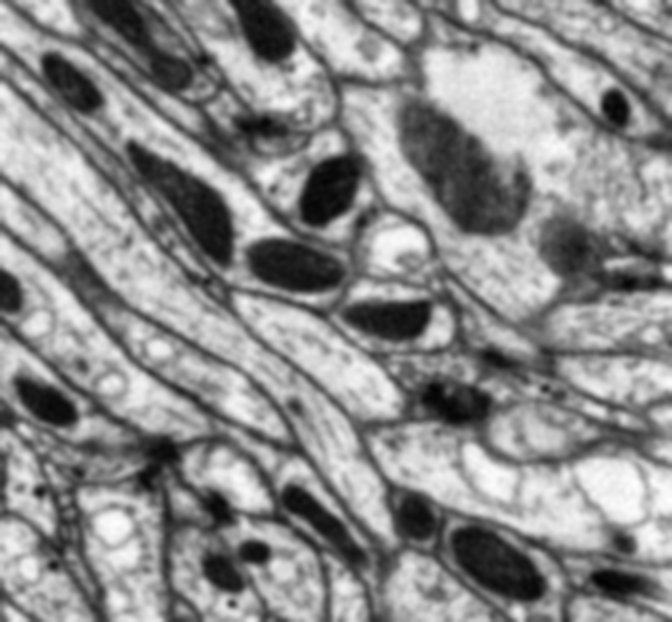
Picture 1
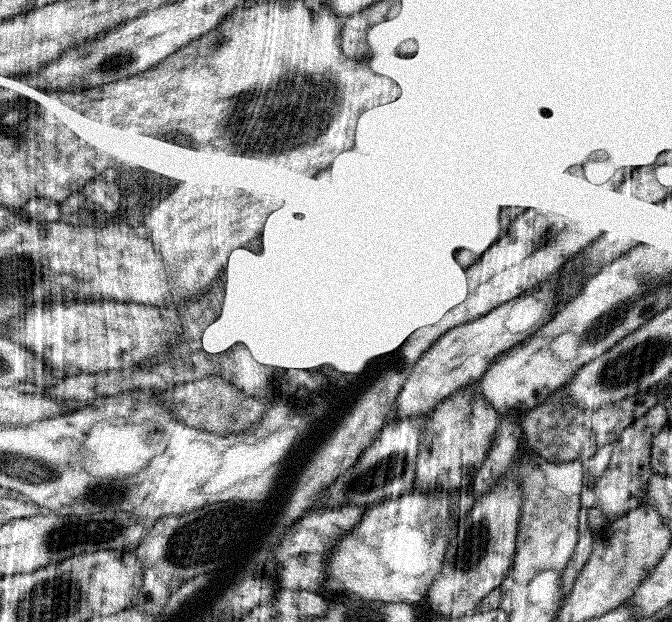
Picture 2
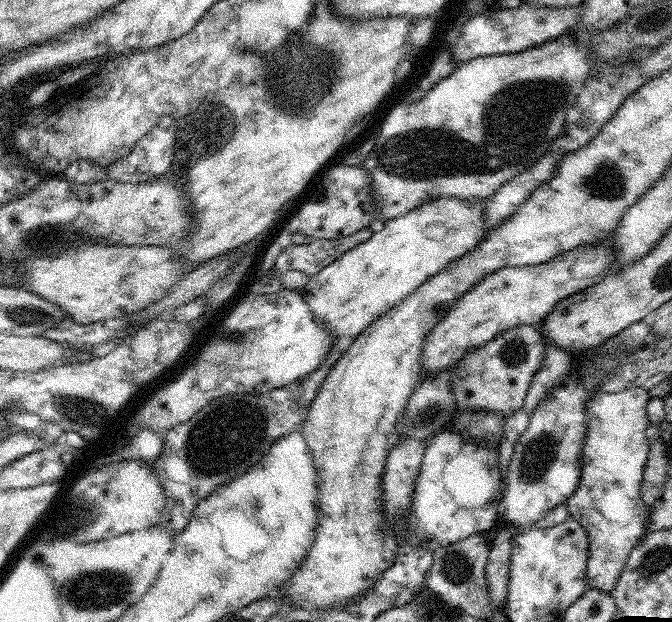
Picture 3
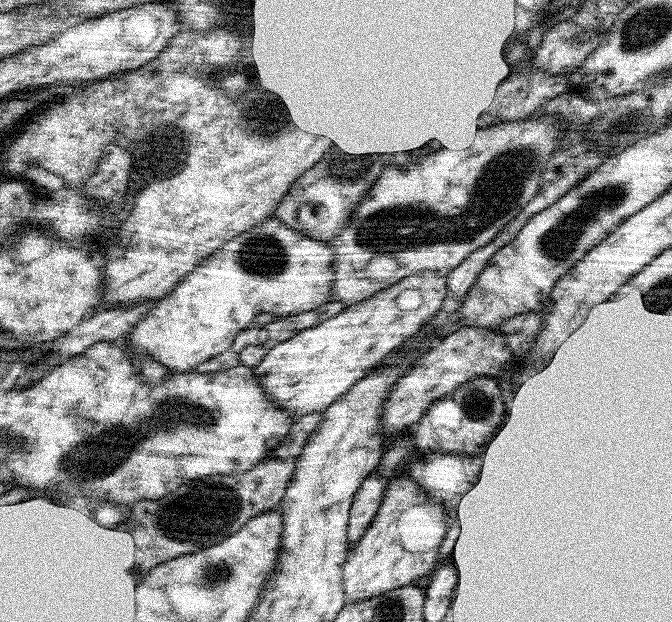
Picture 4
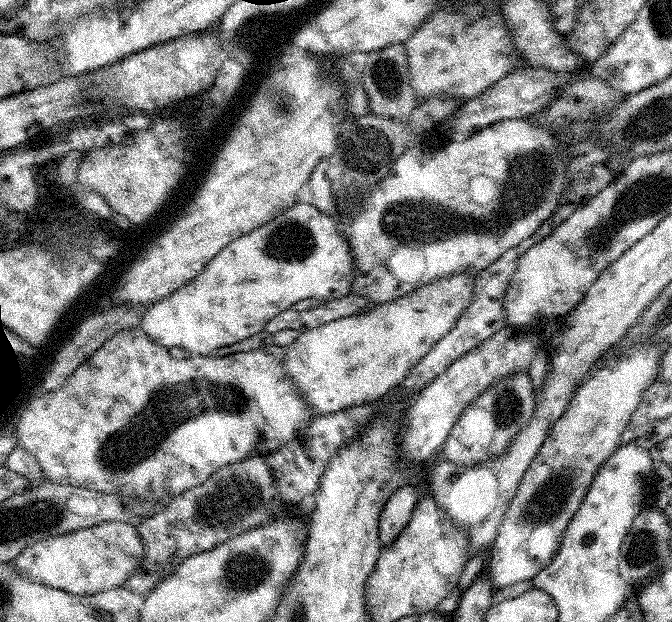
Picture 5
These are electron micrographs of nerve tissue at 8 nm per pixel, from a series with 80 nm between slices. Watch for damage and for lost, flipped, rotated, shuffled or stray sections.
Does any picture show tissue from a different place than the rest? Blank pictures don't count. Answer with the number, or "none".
none

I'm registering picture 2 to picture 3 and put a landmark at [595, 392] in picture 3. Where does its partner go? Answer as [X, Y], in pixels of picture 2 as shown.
[538, 461]

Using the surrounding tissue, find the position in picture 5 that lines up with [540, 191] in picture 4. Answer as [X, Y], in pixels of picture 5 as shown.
[580, 187]

